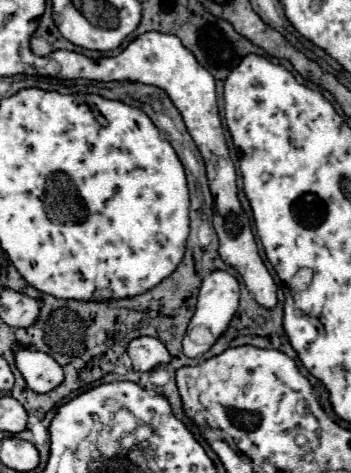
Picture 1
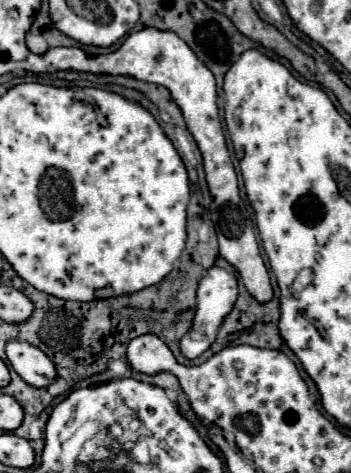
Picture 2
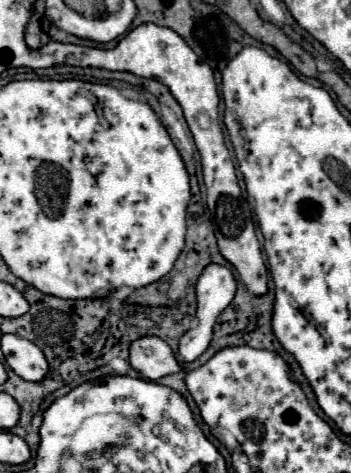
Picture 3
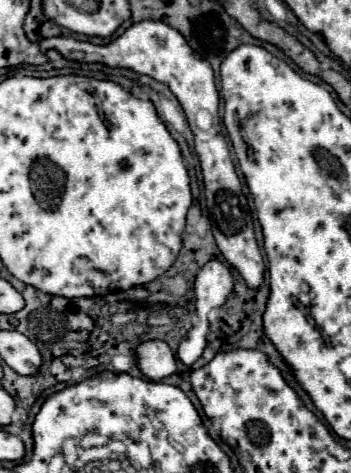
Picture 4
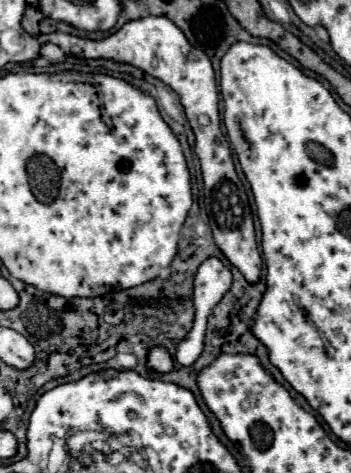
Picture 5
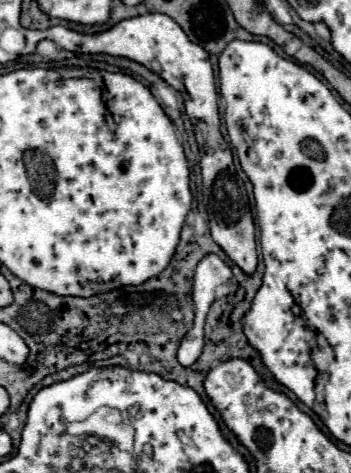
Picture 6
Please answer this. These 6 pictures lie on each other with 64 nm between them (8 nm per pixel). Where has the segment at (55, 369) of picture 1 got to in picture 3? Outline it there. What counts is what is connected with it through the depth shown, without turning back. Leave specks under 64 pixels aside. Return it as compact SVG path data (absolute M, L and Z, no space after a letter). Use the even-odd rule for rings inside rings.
M2 336L2 352L8 366L28 382L42 382L48 374L48 360L42 350L20 336Z

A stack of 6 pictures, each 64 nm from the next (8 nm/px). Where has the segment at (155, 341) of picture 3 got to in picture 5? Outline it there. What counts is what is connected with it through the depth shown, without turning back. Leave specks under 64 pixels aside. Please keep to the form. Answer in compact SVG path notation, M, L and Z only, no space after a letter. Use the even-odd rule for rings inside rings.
M152 346L148 350L148 360L146 360L146 366L152 370L152 372L172 372L174 368L174 360L170 358L168 350L164 346Z

